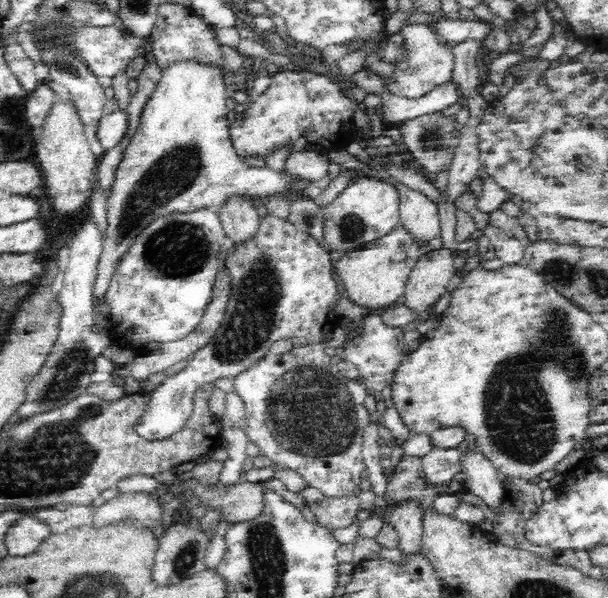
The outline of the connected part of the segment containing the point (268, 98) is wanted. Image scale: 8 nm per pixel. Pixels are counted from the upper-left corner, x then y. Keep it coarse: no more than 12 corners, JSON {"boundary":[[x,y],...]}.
{"boundary":[[294,66],[231,126],[238,157],[328,153],[356,130],[335,80]]}

